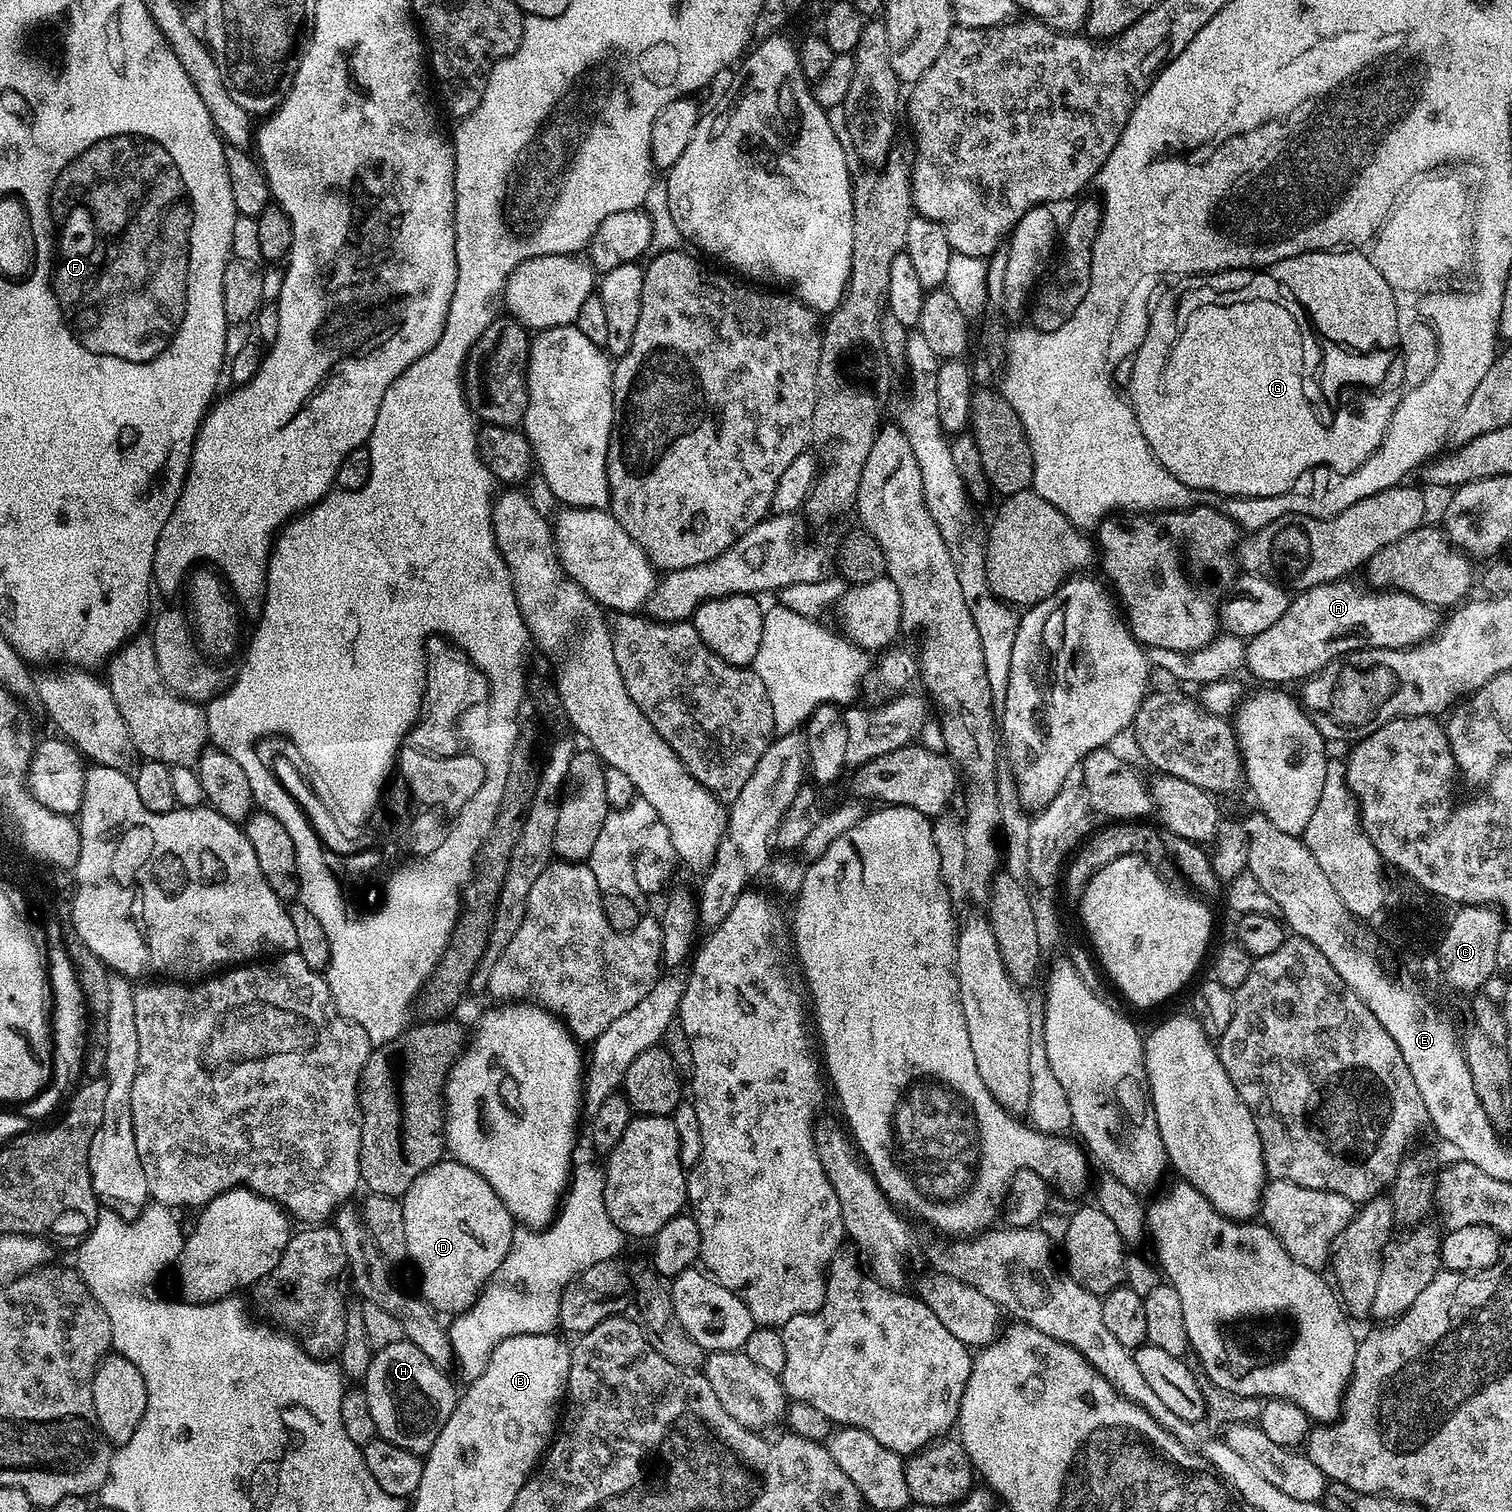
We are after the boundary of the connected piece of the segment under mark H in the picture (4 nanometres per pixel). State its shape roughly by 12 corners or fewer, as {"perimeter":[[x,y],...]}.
{"perimeter":[[406,1339],[375,1349],[376,1436],[427,1454],[456,1409],[445,1369]]}

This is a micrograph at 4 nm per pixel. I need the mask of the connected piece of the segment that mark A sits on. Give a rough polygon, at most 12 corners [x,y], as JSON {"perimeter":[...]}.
{"perimeter":[[1341,578],[1297,591],[1247,641],[1288,686],[1360,648],[1411,648],[1441,613]]}

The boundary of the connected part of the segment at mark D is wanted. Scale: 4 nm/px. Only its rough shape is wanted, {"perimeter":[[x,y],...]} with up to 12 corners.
{"perimeter":[[442,1158],[402,1197],[437,1313],[465,1312],[510,1250],[494,1186]]}

